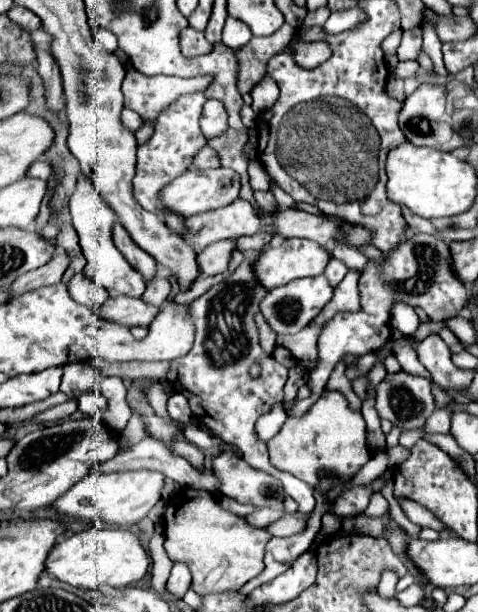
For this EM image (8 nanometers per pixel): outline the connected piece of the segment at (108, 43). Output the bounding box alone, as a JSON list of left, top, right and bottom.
[93,28,117,52]

